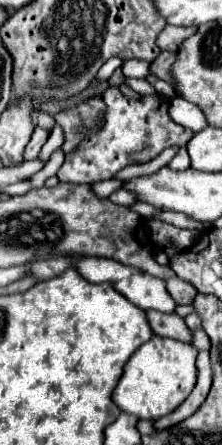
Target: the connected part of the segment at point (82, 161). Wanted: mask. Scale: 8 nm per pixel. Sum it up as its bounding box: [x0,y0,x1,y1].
[58,87,192,183]

